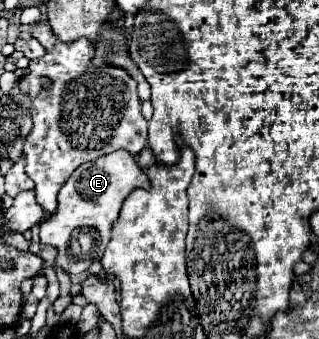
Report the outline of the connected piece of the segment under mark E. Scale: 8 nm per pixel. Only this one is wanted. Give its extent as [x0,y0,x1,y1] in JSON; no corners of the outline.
[38,149,150,277]

